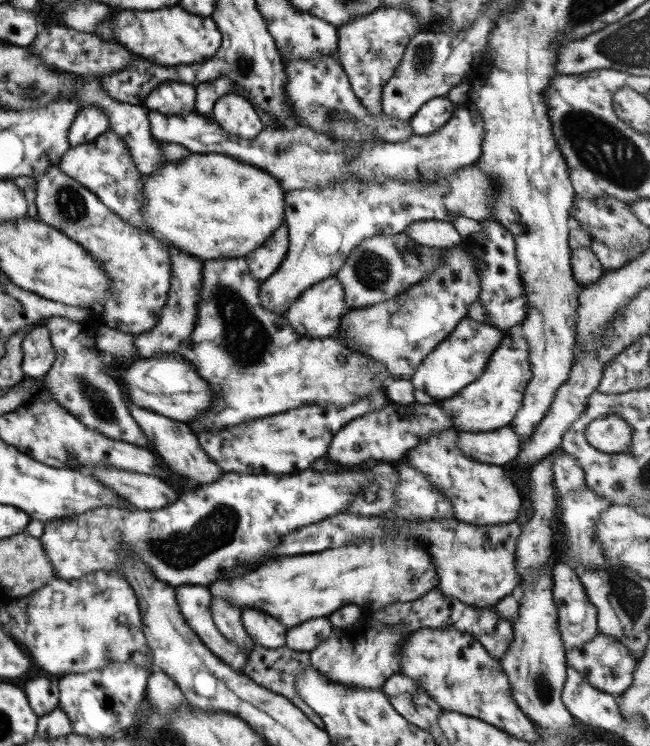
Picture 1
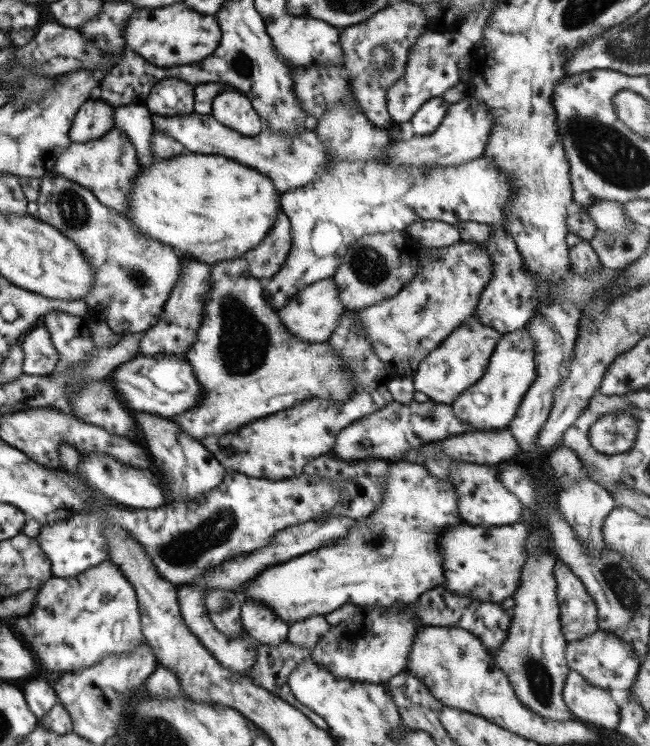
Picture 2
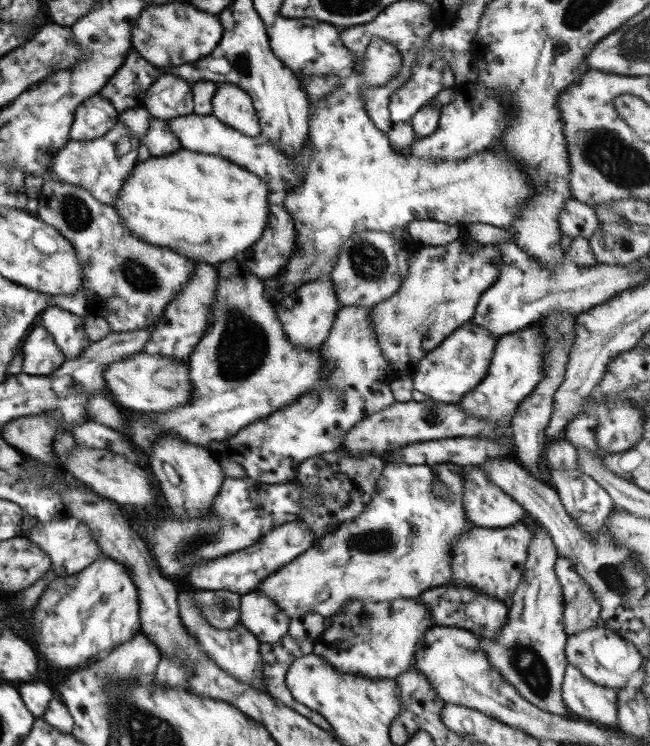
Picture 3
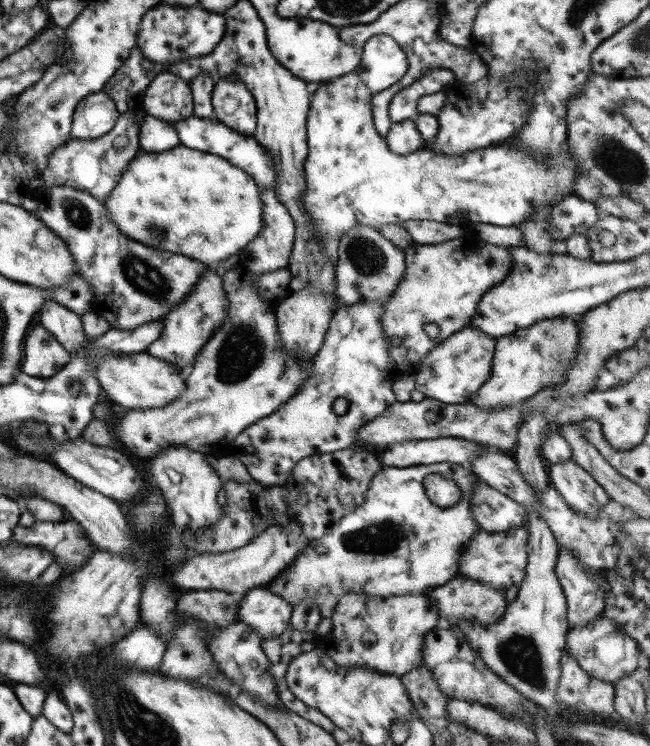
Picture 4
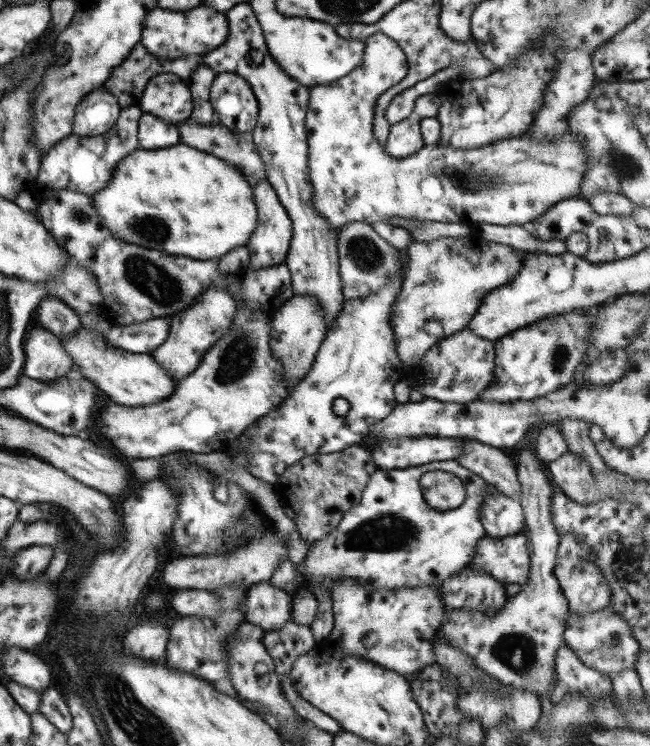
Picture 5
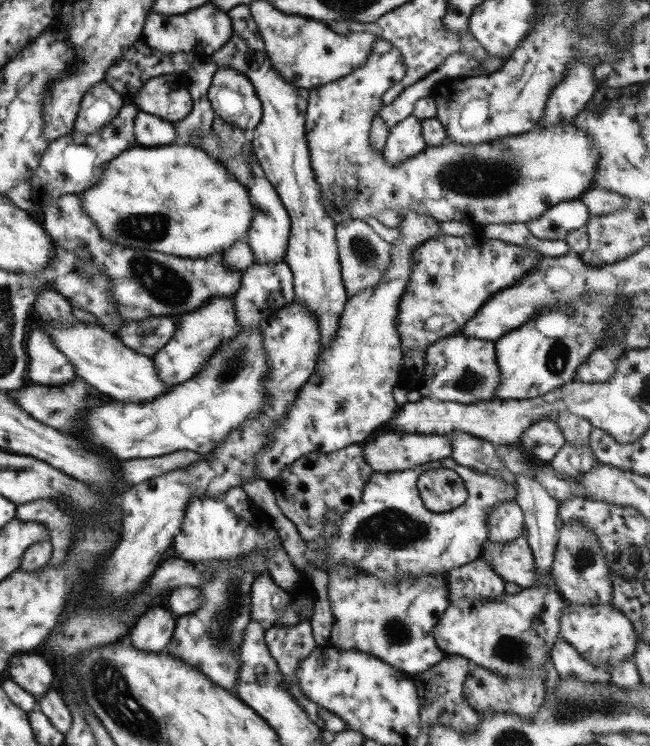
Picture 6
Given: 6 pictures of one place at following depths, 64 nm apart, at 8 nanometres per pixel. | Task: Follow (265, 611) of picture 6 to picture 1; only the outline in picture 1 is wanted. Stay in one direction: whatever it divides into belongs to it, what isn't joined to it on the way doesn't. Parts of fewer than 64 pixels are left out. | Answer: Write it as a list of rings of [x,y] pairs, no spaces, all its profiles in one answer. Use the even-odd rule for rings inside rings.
[[[242,608],[240,612],[243,628],[255,645],[265,648],[279,648],[284,645],[287,628],[277,619],[253,608]]]

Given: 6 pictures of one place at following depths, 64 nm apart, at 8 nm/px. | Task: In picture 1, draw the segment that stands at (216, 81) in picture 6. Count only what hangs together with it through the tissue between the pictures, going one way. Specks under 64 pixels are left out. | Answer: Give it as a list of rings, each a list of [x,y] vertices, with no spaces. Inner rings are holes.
[[[227,93],[217,98],[209,116],[224,132],[233,133],[246,141],[265,128],[252,104],[237,93]]]

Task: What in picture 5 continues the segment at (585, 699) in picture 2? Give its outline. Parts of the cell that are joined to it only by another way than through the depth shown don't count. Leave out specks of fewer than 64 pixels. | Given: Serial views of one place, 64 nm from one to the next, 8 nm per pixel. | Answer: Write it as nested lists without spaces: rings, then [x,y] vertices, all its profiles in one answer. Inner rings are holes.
[[[563,644],[555,651],[554,666],[557,685],[550,695],[552,704],[557,704],[565,693],[581,693],[591,704],[595,704],[595,699],[612,696],[610,678],[585,666],[567,645]]]

